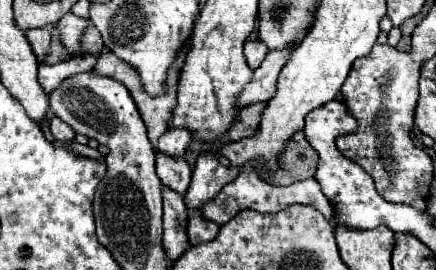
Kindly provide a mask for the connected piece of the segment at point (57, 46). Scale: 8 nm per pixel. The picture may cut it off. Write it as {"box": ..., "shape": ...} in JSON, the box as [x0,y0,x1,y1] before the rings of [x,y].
{"box":[41,27,67,63],"shape":[[[55,27],[51,29],[51,53],[41,61],[41,63],[57,63],[59,59],[65,59],[67,57],[67,51],[63,51],[63,45],[59,43],[59,39],[57,39],[57,31],[55,31]]]}

